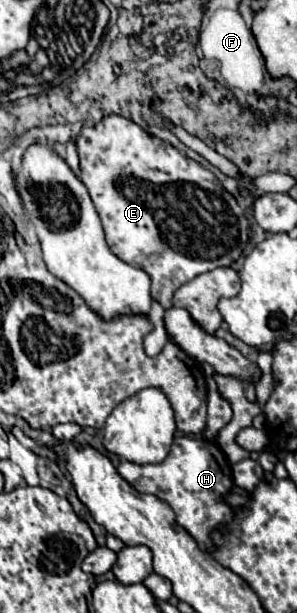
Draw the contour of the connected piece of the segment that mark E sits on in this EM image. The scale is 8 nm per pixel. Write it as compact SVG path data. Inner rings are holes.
M110 113L110 115L102 117L102 121L96 123L96 125L92 125L92 127L84 125L84 127L80 129L78 137L76 137L76 147L78 147L78 159L80 159L80 175L78 175L78 177L80 177L80 181L88 187L88 193L90 193L90 197L92 197L92 201L94 201L94 205L96 205L96 211L98 211L98 215L100 215L100 219L102 219L102 227L104 227L104 231L106 231L108 247L112 249L112 253L114 253L116 257L120 257L120 259L126 261L128 265L134 265L134 267L144 269L144 271L150 275L150 279L152 279L152 297L154 297L154 301L158 301L164 309L170 309L170 307L172 307L172 295L174 295L174 291L176 291L180 285L184 285L186 281L194 279L194 277L200 275L200 273L212 271L212 269L216 269L216 267L228 267L228 265L232 265L232 263L244 253L244 249L246 249L246 245L248 245L248 239L250 239L248 219L246 219L244 211L240 209L240 205L236 203L236 199L222 187L222 183L218 181L218 177L216 177L212 171L208 171L206 167L202 167L198 161L186 157L182 151L178 151L178 149L172 147L170 143L166 143L166 141L162 141L162 139L158 139L158 137L146 133L146 131L144 131L140 125L136 125L132 119L126 119L126 117L122 117L122 115Z

